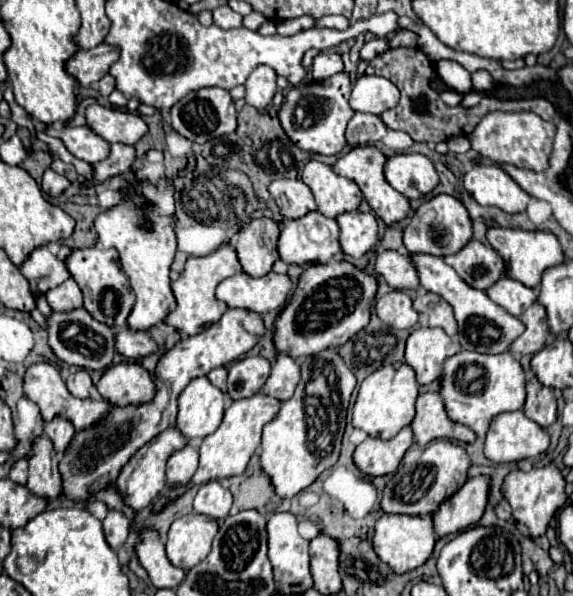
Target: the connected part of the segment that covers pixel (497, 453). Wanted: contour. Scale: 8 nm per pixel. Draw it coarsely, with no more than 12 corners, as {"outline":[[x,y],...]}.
{"outline":[[522,410],[498,414],[486,434],[488,460],[542,454],[548,432]]}

